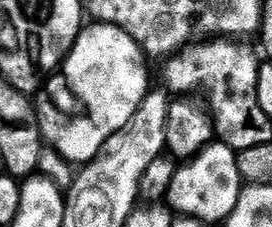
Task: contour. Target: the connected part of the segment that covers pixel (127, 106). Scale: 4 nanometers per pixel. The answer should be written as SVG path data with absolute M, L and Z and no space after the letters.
M94 22L91 25L91 28L90 25L83 27L81 34L78 35L78 41L72 45L69 54L60 65L68 66L68 72L88 72L86 76L92 78L92 82L86 84L90 84L92 88L100 88L100 92L104 92L100 94L100 112L92 110L92 119L89 120L91 125L98 126L97 138L95 140L64 138L57 143L56 151L74 166L89 164L103 151L103 142L108 132L120 131L124 126L128 126L132 114L136 114L140 102L151 87L150 76L146 73L147 61L137 42L128 34L124 34L124 30L111 24Z

